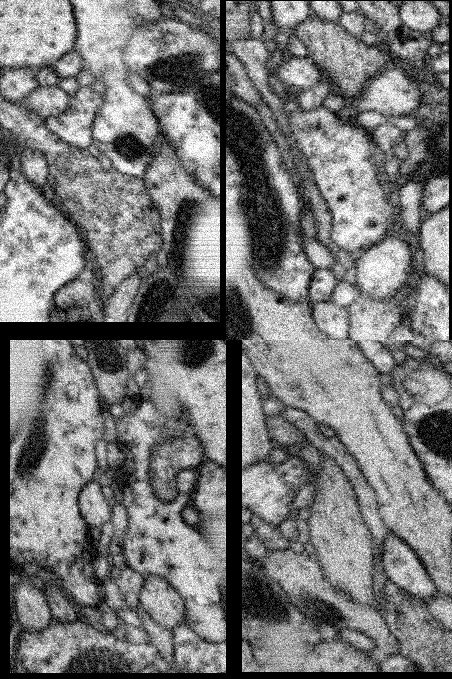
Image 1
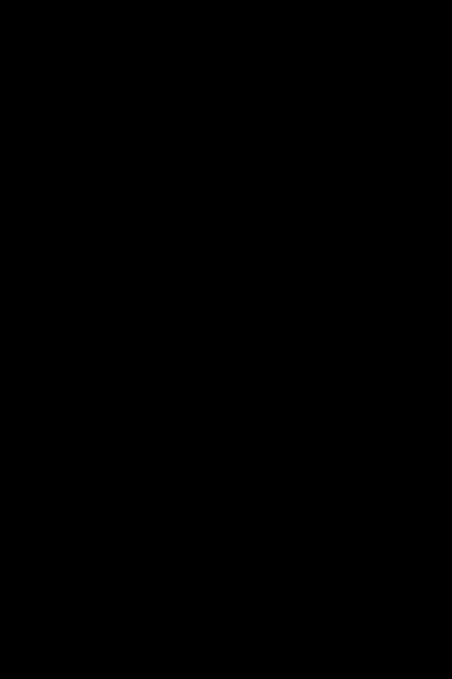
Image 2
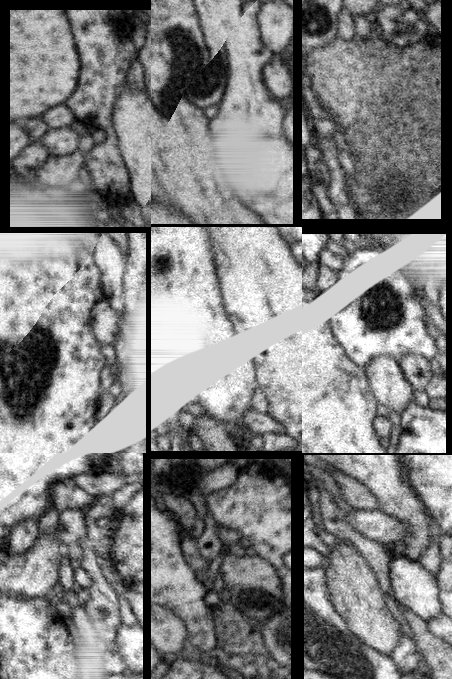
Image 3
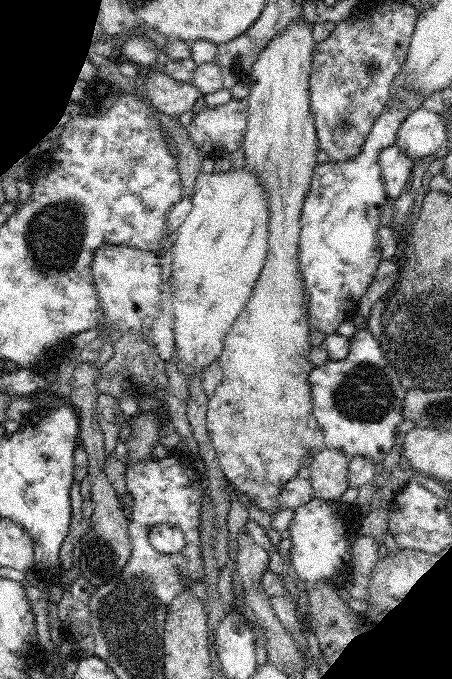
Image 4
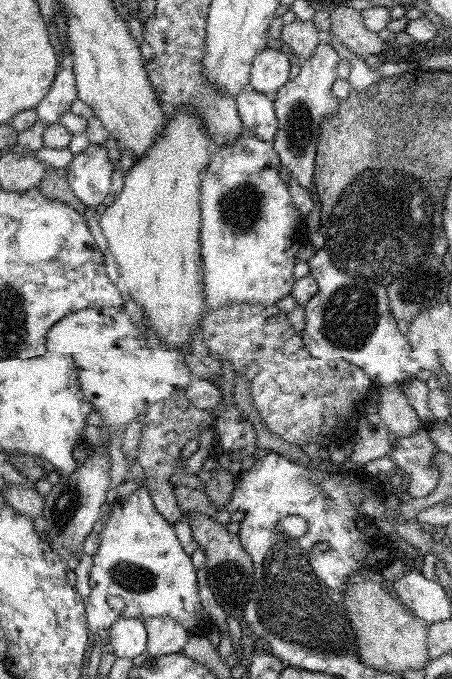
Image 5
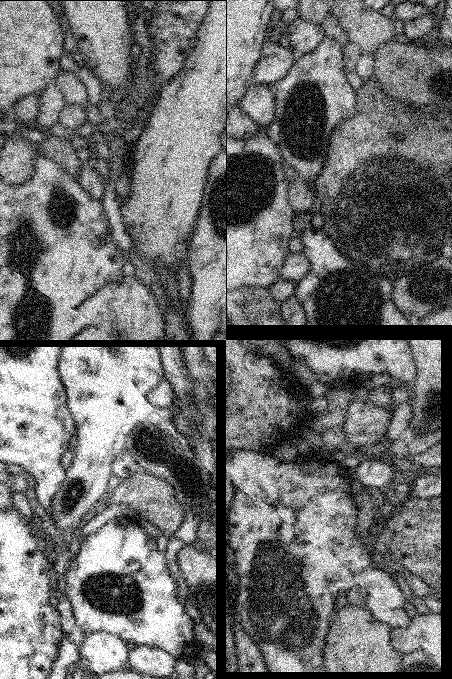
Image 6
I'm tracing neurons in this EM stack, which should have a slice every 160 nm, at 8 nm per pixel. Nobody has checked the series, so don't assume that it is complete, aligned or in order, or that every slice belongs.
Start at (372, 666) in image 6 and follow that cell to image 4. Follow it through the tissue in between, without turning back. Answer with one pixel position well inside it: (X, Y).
(187, 669)

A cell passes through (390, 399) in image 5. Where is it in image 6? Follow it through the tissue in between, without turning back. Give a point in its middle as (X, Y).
(365, 425)

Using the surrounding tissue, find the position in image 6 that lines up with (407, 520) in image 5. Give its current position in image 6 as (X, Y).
(366, 508)

